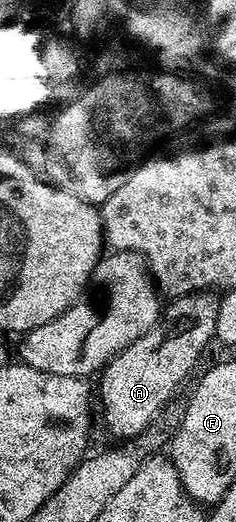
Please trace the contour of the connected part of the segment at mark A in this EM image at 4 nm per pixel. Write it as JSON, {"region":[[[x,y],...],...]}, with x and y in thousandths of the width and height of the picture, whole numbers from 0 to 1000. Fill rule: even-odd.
{"region":[[[898,557],[754,567],[695,592],[665,623],[508,674],[419,715],[419,782],[445,787],[445,820],[483,845],[547,843],[623,824],[631,810],[712,772],[746,768],[750,749],[839,711],[835,688],[911,651],[924,569]]]}

